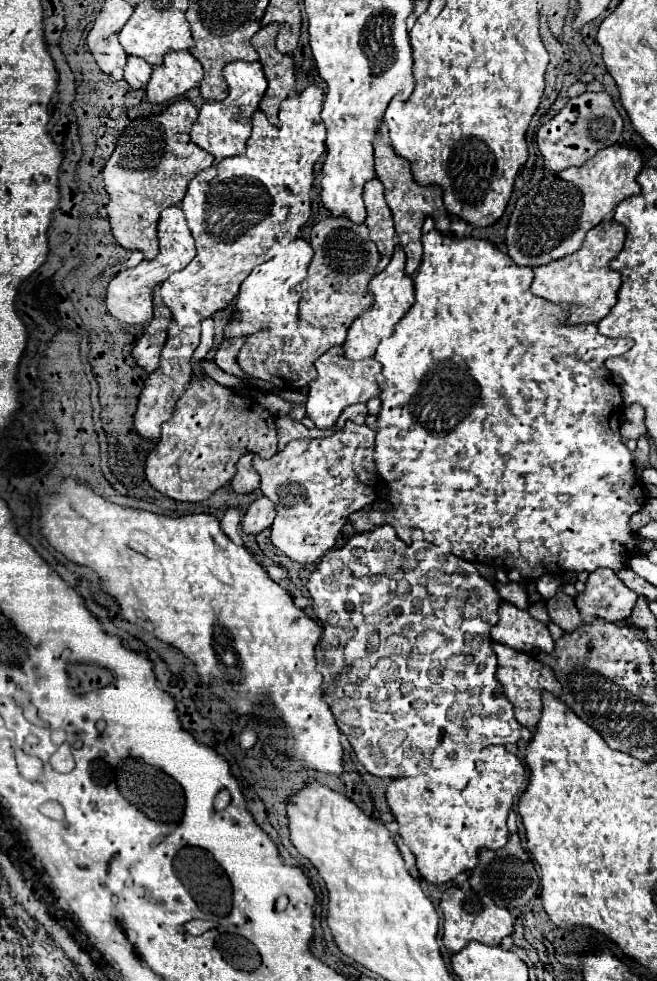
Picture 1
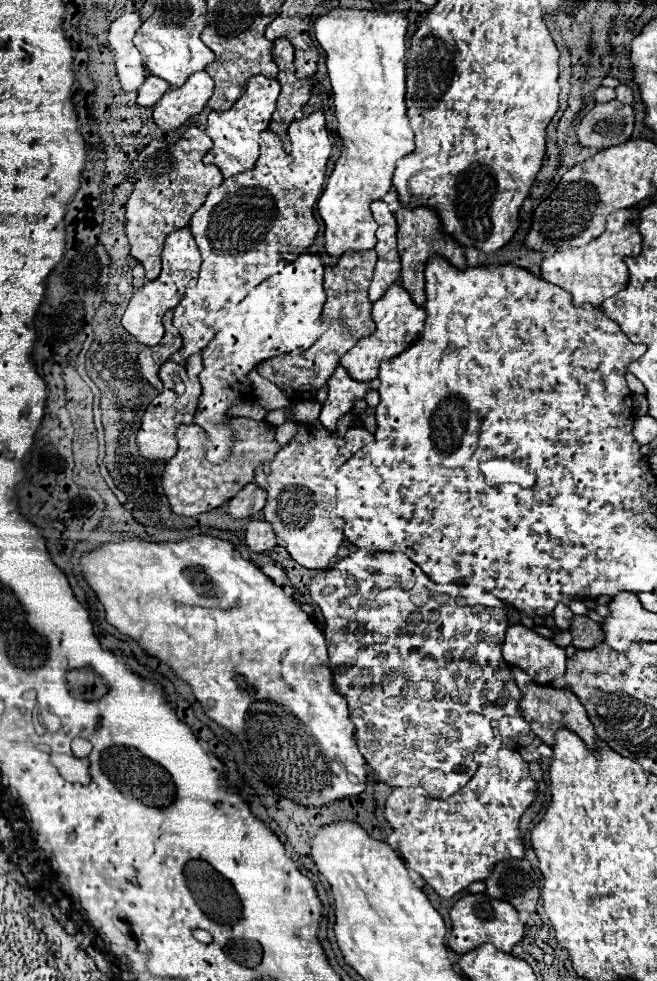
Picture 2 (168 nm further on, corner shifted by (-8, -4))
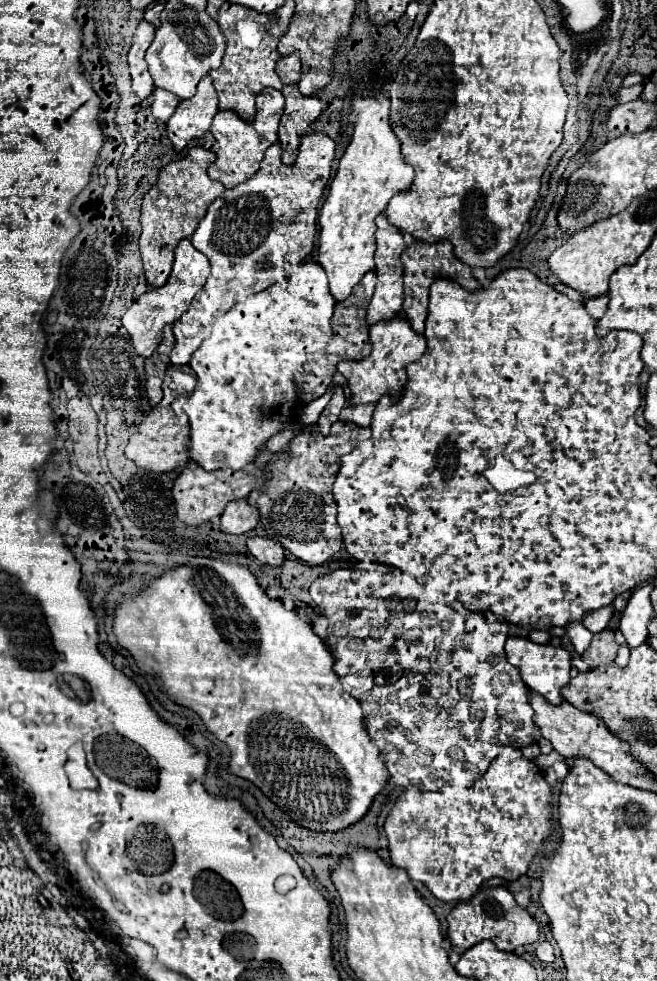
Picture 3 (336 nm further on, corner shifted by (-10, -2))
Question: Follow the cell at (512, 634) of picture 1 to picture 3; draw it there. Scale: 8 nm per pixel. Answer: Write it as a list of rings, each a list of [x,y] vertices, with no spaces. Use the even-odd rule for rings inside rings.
[[[508,638],[506,642],[506,658],[512,666],[520,670],[522,680],[526,686],[538,694],[542,694],[548,702],[560,704],[564,702],[562,696],[562,686],[568,686],[570,682],[570,654],[564,648],[554,648],[554,646],[540,646],[530,642],[528,638]]]

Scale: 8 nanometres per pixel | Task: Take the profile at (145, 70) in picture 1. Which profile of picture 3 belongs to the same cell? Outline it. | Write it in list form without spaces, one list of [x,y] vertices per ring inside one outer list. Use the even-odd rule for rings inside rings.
[[[156,88],[154,90],[154,104],[152,104],[152,114],[154,118],[158,118],[160,122],[168,122],[168,118],[174,114],[176,106],[180,104],[180,98],[170,94],[168,90]]]

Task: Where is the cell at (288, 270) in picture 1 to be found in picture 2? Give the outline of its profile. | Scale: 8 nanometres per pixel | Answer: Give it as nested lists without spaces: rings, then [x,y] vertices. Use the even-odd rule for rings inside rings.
[[[300,254],[294,262],[286,262],[286,260],[278,260],[272,268],[272,272],[268,274],[268,278],[258,284],[246,298],[248,306],[244,308],[244,312],[240,310],[218,334],[216,338],[208,344],[208,348],[202,350],[202,372],[200,372],[200,384],[202,384],[202,396],[200,396],[200,402],[198,402],[198,416],[194,418],[196,424],[200,424],[206,432],[208,432],[208,438],[210,438],[210,444],[206,448],[206,458],[214,464],[220,464],[230,448],[232,448],[232,430],[228,428],[226,424],[226,412],[228,408],[234,404],[234,402],[242,402],[244,398],[241,396],[248,396],[252,392],[252,386],[246,378],[246,374],[262,360],[266,358],[272,358],[272,356],[278,356],[278,354],[284,354],[284,352],[302,352],[306,348],[310,348],[318,336],[322,332],[326,332],[328,328],[327,324],[320,322],[320,310],[322,310],[322,304],[326,300],[324,296],[324,288],[322,288],[322,260],[316,256],[316,254]]]

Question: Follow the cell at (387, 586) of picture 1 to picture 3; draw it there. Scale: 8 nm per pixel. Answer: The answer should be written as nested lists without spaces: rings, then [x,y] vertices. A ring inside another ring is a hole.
[[[358,562],[352,570],[334,570],[316,578],[310,586],[310,596],[328,620],[328,648],[336,658],[336,666],[344,666],[342,670],[358,678],[356,698],[364,708],[368,734],[382,748],[392,784],[402,786],[402,794],[410,788],[442,792],[448,786],[448,778],[442,778],[444,762],[434,756],[440,750],[454,750],[454,744],[458,744],[458,768],[462,768],[462,756],[468,760],[484,758],[486,744],[494,744],[494,758],[498,756],[500,760],[504,758],[504,746],[518,746],[522,752],[520,748],[540,740],[540,730],[532,720],[528,688],[504,654],[508,624],[496,614],[486,618],[468,610],[456,612],[446,604],[430,604],[426,598],[420,602],[420,590],[412,584],[404,594],[404,588],[400,588],[400,584],[404,586],[402,580],[404,574],[400,570]]]

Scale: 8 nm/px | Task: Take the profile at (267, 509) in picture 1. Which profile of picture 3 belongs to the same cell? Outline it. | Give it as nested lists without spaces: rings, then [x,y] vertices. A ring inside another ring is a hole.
[[[248,538],[248,554],[254,556],[264,566],[282,566],[286,560],[286,552],[270,538]]]

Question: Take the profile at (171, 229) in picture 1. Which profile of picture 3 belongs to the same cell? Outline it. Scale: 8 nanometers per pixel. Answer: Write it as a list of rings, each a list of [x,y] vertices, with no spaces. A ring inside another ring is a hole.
[[[182,240],[178,246],[176,246],[176,252],[174,252],[174,268],[172,268],[172,274],[168,278],[168,282],[162,286],[162,288],[154,288],[146,294],[142,294],[128,310],[126,314],[122,316],[122,324],[124,328],[128,330],[130,338],[132,338],[132,344],[134,344],[134,350],[138,356],[142,358],[150,358],[152,352],[158,348],[160,340],[162,340],[162,328],[166,324],[174,324],[176,320],[180,320],[180,316],[188,310],[194,294],[206,284],[206,278],[210,276],[210,264],[208,264],[208,258],[198,252],[190,240]]]

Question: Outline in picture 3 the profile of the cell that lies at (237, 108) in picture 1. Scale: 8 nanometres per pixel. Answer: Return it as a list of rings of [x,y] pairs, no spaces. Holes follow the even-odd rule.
[[[264,90],[256,98],[256,118],[254,122],[244,122],[238,118],[238,114],[232,114],[232,110],[222,110],[214,116],[212,122],[212,136],[218,142],[216,160],[208,168],[208,176],[212,180],[218,180],[224,184],[224,188],[234,188],[248,178],[252,178],[260,170],[260,160],[264,158],[264,152],[268,146],[278,142],[278,126],[284,112],[284,96],[278,90]]]

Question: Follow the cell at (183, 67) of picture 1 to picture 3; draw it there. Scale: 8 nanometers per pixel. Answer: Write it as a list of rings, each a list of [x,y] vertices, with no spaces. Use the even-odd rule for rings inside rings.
[[[206,76],[198,84],[194,98],[182,100],[178,110],[172,114],[168,128],[168,138],[176,152],[182,152],[192,140],[202,138],[218,112],[218,96],[212,86],[212,78]]]

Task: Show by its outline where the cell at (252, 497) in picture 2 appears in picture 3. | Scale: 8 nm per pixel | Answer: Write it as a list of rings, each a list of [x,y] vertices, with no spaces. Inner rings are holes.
[[[246,500],[230,502],[220,518],[220,530],[226,534],[248,534],[258,524],[258,510],[252,508]]]

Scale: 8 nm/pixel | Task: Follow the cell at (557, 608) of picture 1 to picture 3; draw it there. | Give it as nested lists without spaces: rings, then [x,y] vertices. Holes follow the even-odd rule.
[[[604,630],[594,634],[590,648],[584,652],[582,660],[590,666],[590,668],[598,668],[602,664],[612,664],[618,652],[618,642],[614,640],[614,632],[612,630]]]

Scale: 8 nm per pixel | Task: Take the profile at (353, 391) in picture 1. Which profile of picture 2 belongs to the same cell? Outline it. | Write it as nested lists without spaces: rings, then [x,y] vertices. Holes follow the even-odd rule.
[[[338,366],[326,384],[328,384],[328,398],[322,404],[320,422],[326,430],[334,432],[336,422],[352,412],[354,400],[364,400],[364,396],[370,390],[374,390],[374,382],[358,382],[348,372],[344,372],[342,366]]]

